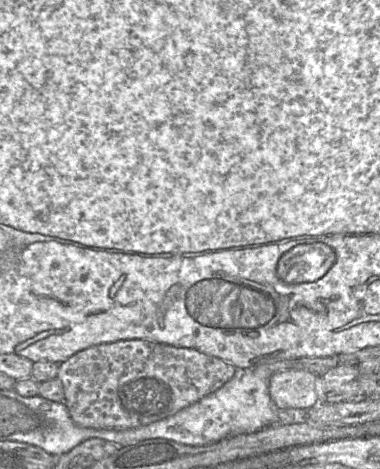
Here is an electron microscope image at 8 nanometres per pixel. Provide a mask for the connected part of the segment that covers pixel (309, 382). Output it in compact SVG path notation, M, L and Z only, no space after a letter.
M286 370L273 374L268 389L275 408L280 411L307 411L321 401L317 388L319 376L305 370Z

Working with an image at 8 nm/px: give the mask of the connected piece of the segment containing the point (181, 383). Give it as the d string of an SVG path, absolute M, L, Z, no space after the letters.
M123 340L111 343L97 344L81 350L69 359L59 364L59 371L57 378L62 382L64 388L64 401L72 420L80 427L94 428L94 429L131 429L141 426L146 426L151 423L168 418L180 410L198 402L205 396L215 392L221 388L225 383L231 380L236 374L237 368L232 364L199 352L194 349L173 347L166 344L150 342L147 340Z

